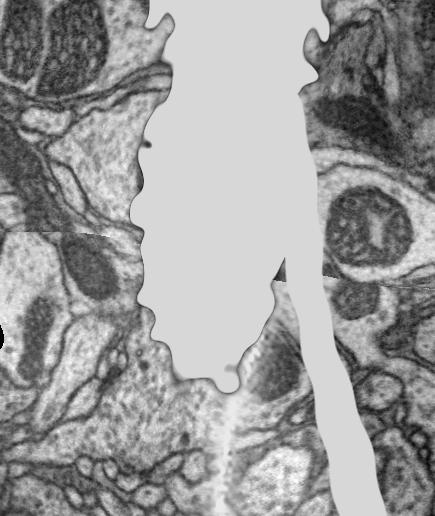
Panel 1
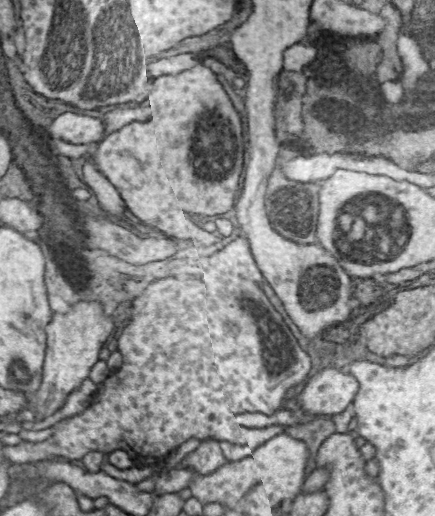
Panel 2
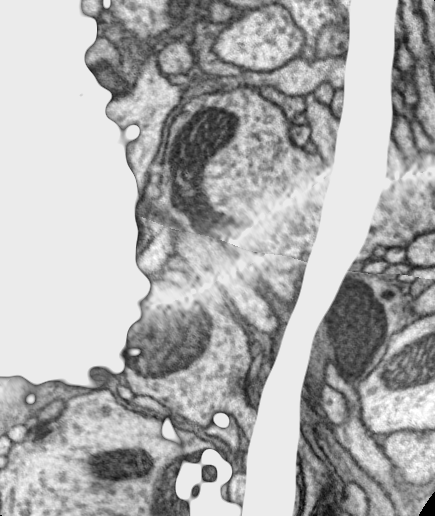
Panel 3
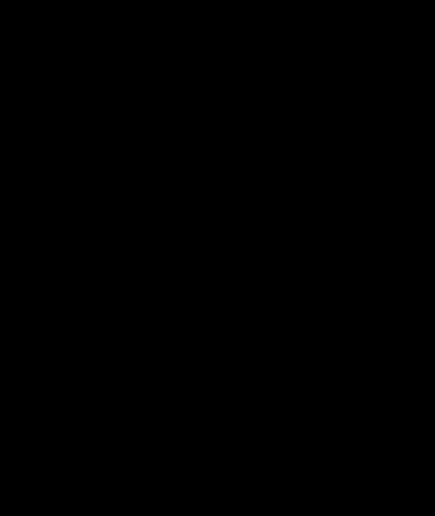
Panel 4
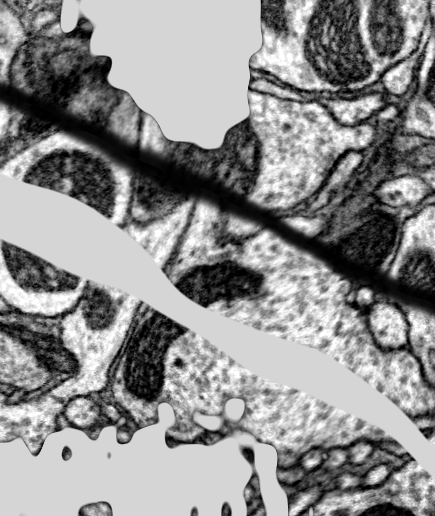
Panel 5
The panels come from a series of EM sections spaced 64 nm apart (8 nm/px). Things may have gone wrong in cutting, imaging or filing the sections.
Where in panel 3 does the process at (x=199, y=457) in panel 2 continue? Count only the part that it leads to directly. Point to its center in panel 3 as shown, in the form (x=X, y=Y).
(x=300, y=133)

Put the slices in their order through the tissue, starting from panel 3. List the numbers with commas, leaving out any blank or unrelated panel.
3, 5, 1, 2

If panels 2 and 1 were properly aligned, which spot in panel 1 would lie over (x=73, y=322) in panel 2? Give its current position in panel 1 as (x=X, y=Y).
(x=88, y=322)

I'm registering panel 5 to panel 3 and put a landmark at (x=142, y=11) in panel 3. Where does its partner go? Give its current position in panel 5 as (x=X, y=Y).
(x=26, y=425)

